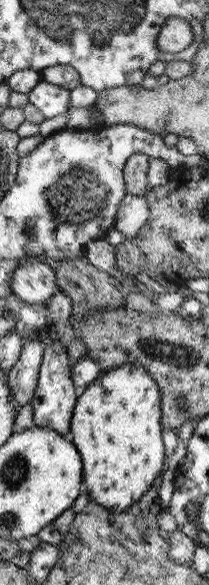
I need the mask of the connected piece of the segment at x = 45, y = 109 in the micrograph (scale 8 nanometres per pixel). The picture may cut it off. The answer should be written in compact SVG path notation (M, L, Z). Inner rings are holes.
M39 82L29 93L28 101L31 102L46 119L53 119L63 115L69 108L69 92L60 85L49 82Z

